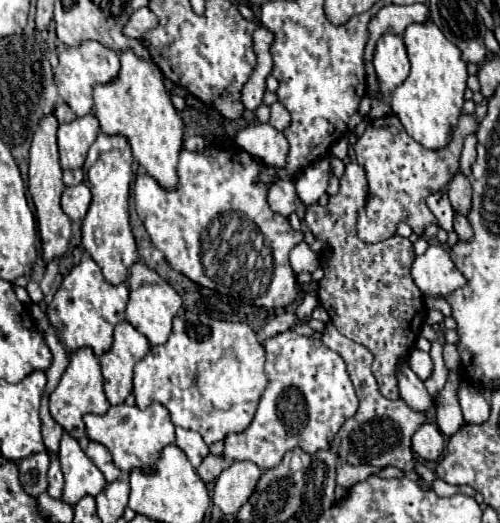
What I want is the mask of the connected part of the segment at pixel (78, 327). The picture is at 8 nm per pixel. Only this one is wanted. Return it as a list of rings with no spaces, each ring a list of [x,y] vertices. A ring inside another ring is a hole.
[[[83,257],[79,265],[71,269],[71,273],[63,279],[59,291],[49,303],[47,317],[51,327],[57,331],[61,343],[75,351],[79,347],[93,347],[97,355],[103,355],[113,343],[113,329],[117,323],[125,319],[125,305],[129,299],[127,283],[111,285],[105,281],[101,267],[91,259]]]

